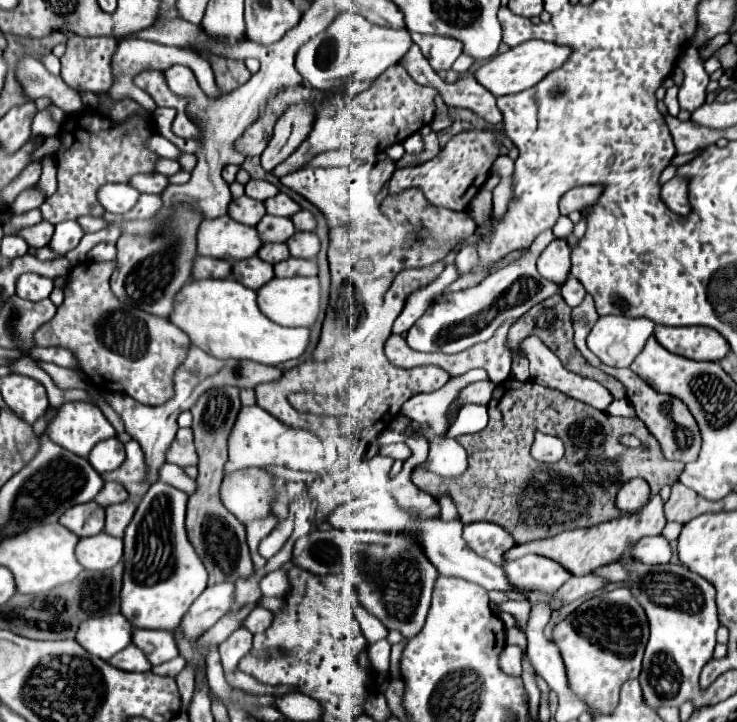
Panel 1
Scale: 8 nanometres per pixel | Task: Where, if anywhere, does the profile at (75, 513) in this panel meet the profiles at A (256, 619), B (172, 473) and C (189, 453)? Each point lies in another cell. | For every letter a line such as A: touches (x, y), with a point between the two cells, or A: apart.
A: apart
B: apart
C: apart

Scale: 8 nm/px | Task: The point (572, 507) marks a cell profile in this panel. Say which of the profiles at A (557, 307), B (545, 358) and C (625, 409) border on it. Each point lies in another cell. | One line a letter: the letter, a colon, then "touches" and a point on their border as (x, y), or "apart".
A: touches (517, 379)
B: touches (567, 395)
C: touches (619, 415)

